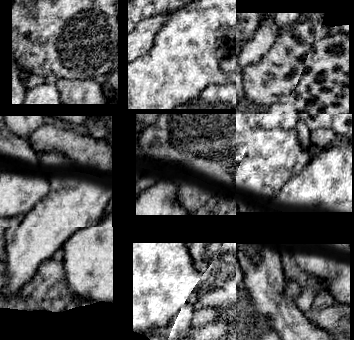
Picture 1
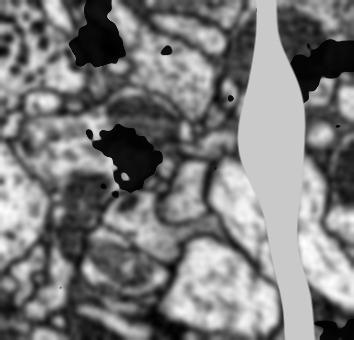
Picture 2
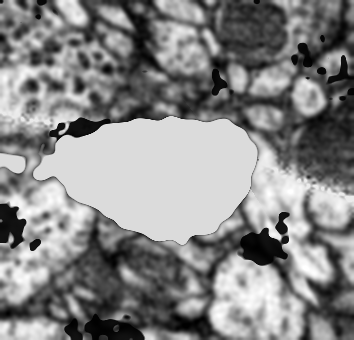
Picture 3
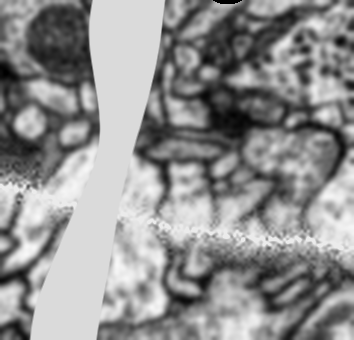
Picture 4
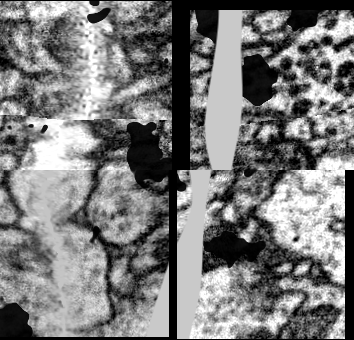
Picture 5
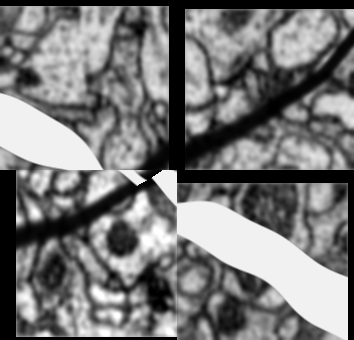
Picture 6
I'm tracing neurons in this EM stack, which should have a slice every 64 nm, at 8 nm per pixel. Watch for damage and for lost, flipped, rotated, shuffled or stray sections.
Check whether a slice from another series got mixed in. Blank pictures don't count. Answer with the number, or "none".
6

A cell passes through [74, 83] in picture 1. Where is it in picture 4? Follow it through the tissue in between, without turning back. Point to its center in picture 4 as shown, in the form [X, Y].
[59, 99]

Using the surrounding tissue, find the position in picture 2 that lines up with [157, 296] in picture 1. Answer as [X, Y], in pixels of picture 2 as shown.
[214, 316]

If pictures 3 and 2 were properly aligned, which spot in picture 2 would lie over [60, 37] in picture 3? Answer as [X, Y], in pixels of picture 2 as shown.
[38, 27]

